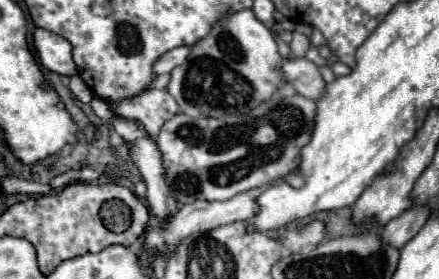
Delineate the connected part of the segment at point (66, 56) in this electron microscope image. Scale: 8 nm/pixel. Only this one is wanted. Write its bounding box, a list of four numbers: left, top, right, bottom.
[32,29,76,77]

